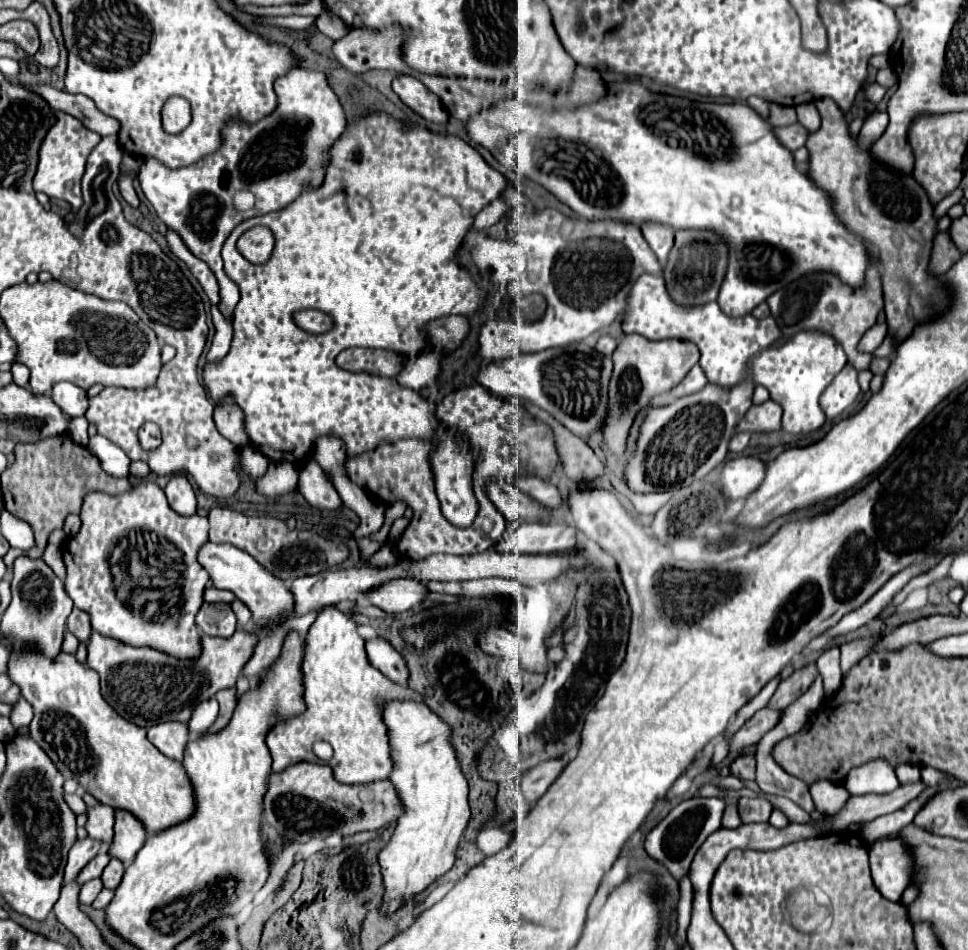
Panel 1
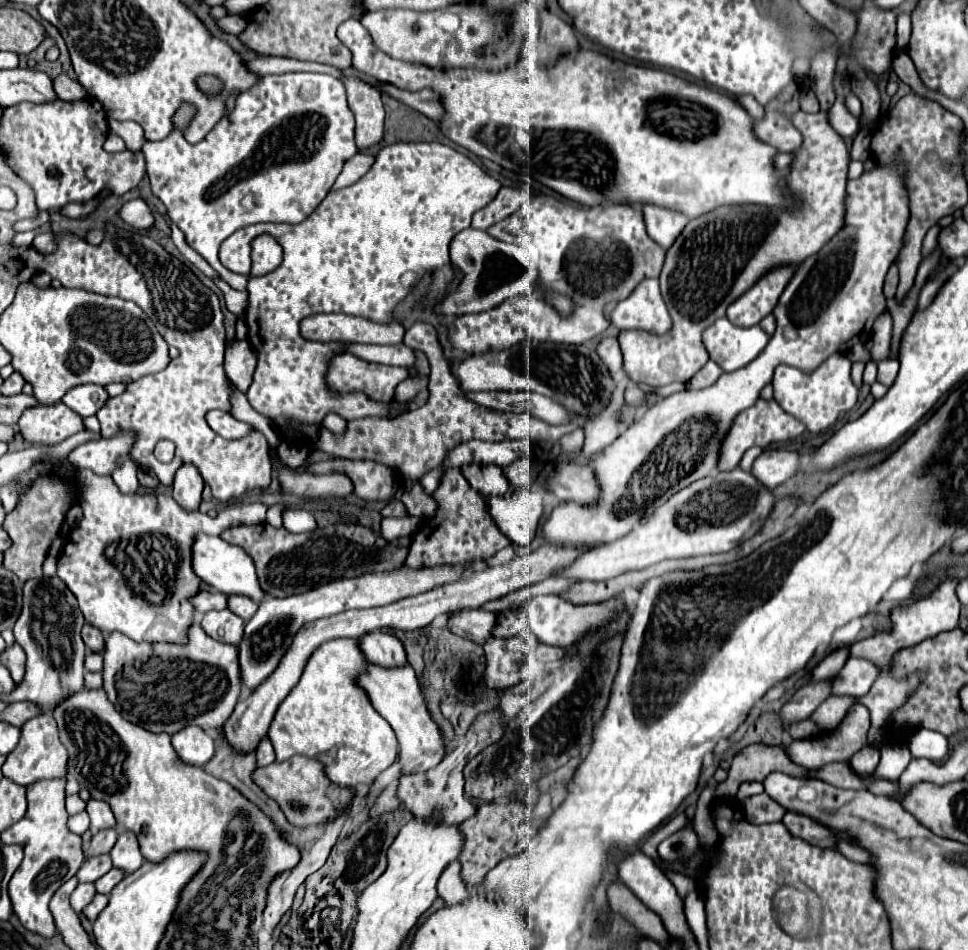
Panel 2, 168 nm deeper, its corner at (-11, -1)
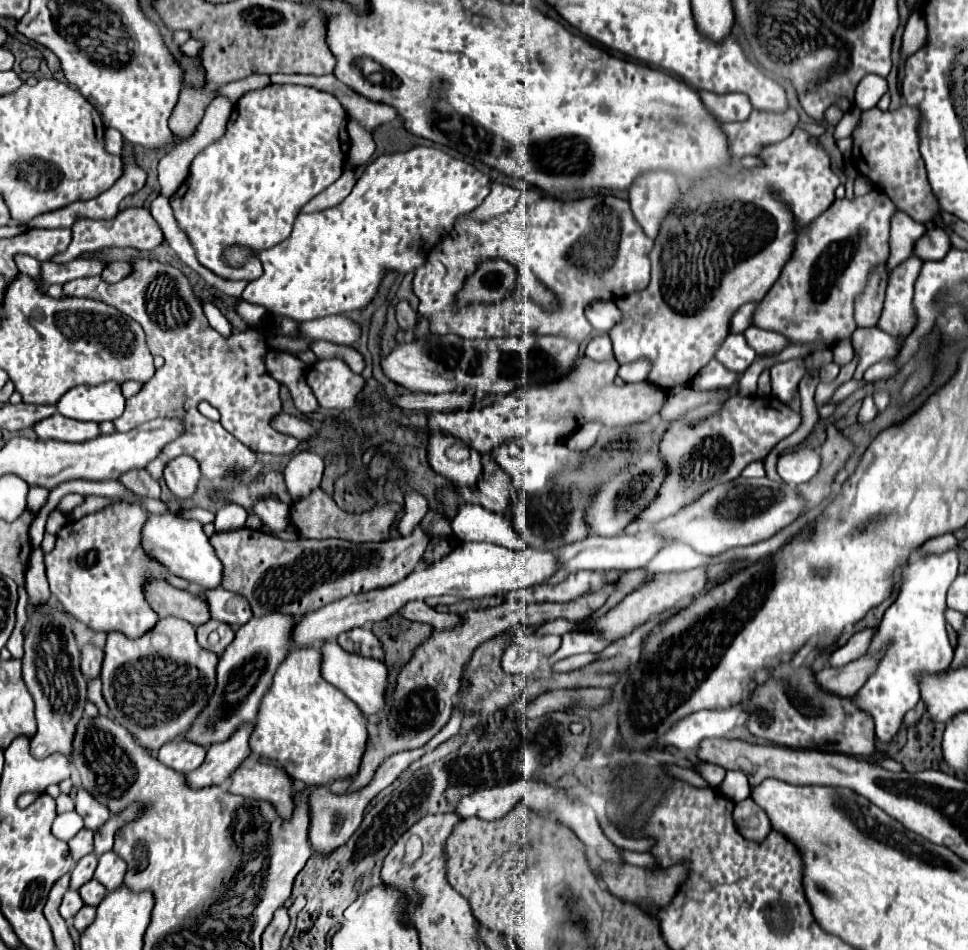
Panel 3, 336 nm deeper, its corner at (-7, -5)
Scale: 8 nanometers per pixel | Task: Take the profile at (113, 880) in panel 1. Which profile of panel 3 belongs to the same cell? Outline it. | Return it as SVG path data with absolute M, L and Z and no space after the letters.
M90 880L78 890L78 894L86 906L98 906L100 900L106 896L106 890L104 890L104 886L100 886L100 882Z

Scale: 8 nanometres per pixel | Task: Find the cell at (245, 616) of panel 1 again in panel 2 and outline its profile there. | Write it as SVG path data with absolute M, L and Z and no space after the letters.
M230 596L230 598L228 598L228 608L230 608L236 616L244 618L244 622L248 622L248 620L256 614L258 604L252 602L250 598L244 598L244 596Z

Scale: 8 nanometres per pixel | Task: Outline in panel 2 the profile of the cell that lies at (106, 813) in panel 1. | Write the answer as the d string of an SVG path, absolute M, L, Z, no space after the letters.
M90 800L88 802L88 808L86 808L88 816L90 816L90 830L92 832L100 832L100 830L106 830L106 828L116 828L118 822L116 822L116 816L112 812L112 808L108 806L108 802L102 802L102 800Z

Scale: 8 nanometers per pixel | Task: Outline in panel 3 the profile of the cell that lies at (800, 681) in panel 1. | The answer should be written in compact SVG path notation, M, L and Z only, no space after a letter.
M864 628L864 630L856 632L844 646L840 646L840 648L832 654L830 664L832 664L834 668L842 668L842 666L846 666L848 662L858 660L860 656L866 654L866 650L868 650L868 646L870 646L870 642L872 642L874 636L876 636L876 628Z

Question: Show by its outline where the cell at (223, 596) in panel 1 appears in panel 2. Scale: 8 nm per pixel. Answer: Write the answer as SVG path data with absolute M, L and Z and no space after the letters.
M200 592L194 600L194 606L200 614L206 614L210 610L224 610L228 608L228 596L222 592Z

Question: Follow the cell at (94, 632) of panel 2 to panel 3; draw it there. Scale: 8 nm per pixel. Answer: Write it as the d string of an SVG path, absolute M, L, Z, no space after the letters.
M86 644L82 646L82 674L92 680L92 678L98 678L100 676L100 666L102 666L102 660L104 660L104 652L92 644Z

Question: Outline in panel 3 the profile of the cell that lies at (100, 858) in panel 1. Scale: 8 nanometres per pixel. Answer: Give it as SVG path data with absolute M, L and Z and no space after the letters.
M88 854L84 856L72 870L72 880L70 880L70 888L72 890L78 890L82 884L86 884L88 880L92 880L94 876L94 870L96 870L96 862L98 862L98 856L96 854Z

